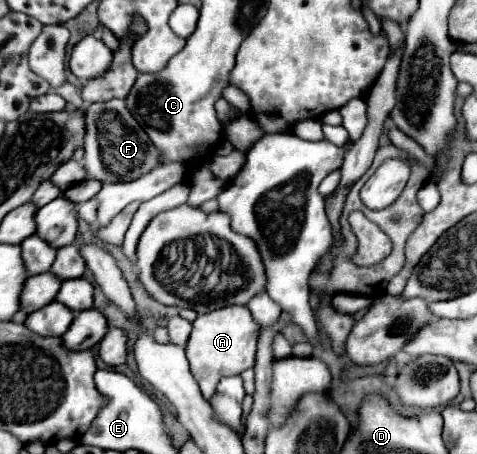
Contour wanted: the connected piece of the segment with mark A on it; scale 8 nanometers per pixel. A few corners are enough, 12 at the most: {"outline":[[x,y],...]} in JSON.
{"outline":[[246,306],[194,320],[186,356],[206,400],[222,376],[254,366]]}

